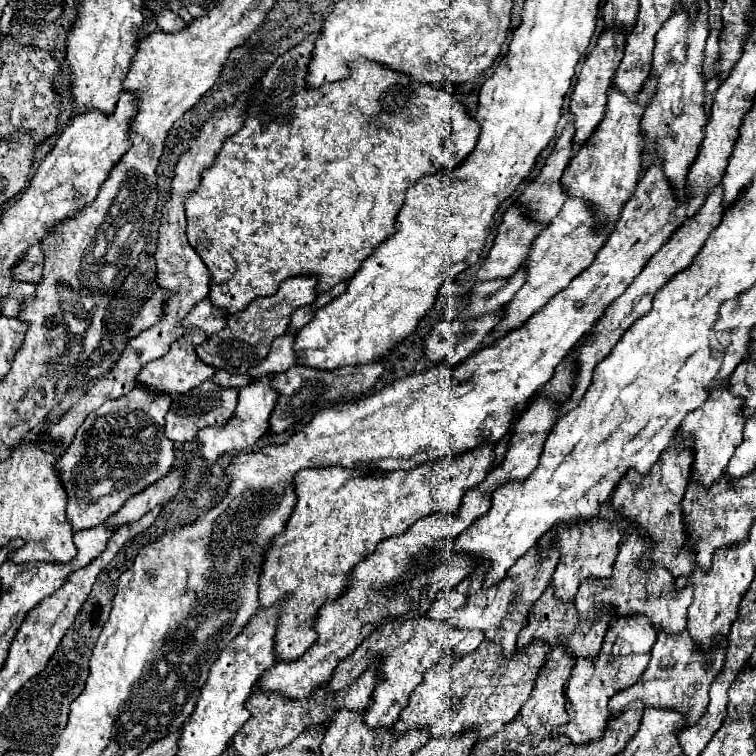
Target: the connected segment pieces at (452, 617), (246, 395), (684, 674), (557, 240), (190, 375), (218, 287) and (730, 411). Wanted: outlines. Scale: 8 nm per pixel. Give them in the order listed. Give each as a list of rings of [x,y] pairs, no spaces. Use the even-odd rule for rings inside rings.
[[[532,548],[524,558],[520,558],[500,580],[500,584],[482,590],[482,570],[472,572],[466,576],[458,586],[438,592],[436,600],[428,608],[426,616],[432,620],[442,620],[458,628],[478,628],[484,632],[484,642],[498,642],[502,648],[504,658],[512,658],[516,654],[516,636],[524,628],[528,612],[532,604],[540,598],[544,588],[548,588],[552,572],[558,562],[558,550],[550,548],[542,554],[538,554],[536,548]]]
[[[258,378],[254,384],[238,390],[238,408],[234,418],[224,428],[204,428],[198,432],[198,444],[200,444],[200,456],[204,458],[204,464],[214,464],[224,452],[242,452],[256,444],[256,440],[264,434],[268,434],[268,416],[272,414],[272,408],[276,408],[278,392],[272,388],[272,378]]]
[[[686,630],[678,636],[668,636],[664,632],[658,632],[658,640],[652,646],[650,664],[648,664],[646,672],[634,686],[626,688],[624,692],[618,692],[618,696],[614,696],[610,700],[610,704],[608,704],[610,718],[618,716],[632,702],[642,702],[644,706],[660,706],[660,708],[670,708],[670,710],[682,712],[684,728],[696,724],[696,720],[700,720],[700,716],[704,716],[704,712],[706,712],[708,688],[720,674],[720,668],[724,666],[724,648],[726,648],[726,640],[722,642],[720,648],[716,648],[716,652],[712,652],[712,656],[708,656],[708,654],[702,654],[692,644]]]
[[[574,198],[574,200],[564,202],[560,216],[556,216],[556,220],[552,220],[552,224],[548,228],[544,228],[540,232],[540,236],[532,242],[528,258],[524,262],[526,282],[516,292],[516,296],[506,304],[504,316],[500,318],[496,328],[488,334],[488,338],[484,340],[482,346],[488,346],[488,344],[496,342],[498,338],[502,338],[506,332],[524,326],[534,312],[538,312],[550,298],[554,298],[560,290],[564,290],[582,270],[586,270],[592,264],[596,252],[602,248],[602,244],[608,240],[608,236],[614,228],[614,226],[606,226],[602,232],[596,234],[596,232],[592,232],[592,226],[594,226],[592,212],[588,210],[584,200]]]
[[[186,332],[180,340],[176,340],[170,350],[162,356],[152,360],[150,364],[146,364],[140,370],[140,376],[136,378],[140,384],[158,390],[158,392],[168,392],[168,394],[184,394],[196,386],[200,386],[204,380],[210,380],[216,372],[216,368],[204,364],[198,356],[196,356],[196,346],[200,346],[206,340],[206,336],[202,332]]]
[[[310,34],[304,38],[298,46],[284,52],[260,78],[256,90],[252,92],[252,100],[248,102],[248,112],[242,128],[232,134],[222,150],[218,152],[214,164],[204,170],[204,176],[196,188],[196,192],[186,200],[186,236],[190,246],[198,252],[198,256],[204,260],[204,264],[210,270],[210,300],[218,308],[226,308],[228,312],[238,312],[240,308],[246,308],[254,298],[276,294],[280,282],[284,278],[296,276],[296,274],[314,274],[318,278],[318,292],[326,292],[332,286],[336,286],[342,280],[348,280],[354,276],[354,272],[360,268],[364,258],[368,258],[378,244],[382,244],[388,236],[392,236],[394,220],[404,204],[404,192],[410,184],[414,184],[424,174],[434,174],[442,168],[454,168],[464,160],[476,146],[480,122],[458,102],[454,100],[446,90],[436,88],[432,84],[418,84],[408,74],[400,74],[384,64],[376,64],[372,60],[354,60],[350,66],[350,76],[338,82],[322,84],[320,88],[308,88],[306,76],[308,76],[308,64],[312,62],[312,48],[314,40],[318,40],[320,34]]]
[[[728,382],[720,384],[720,388],[712,390],[708,400],[694,412],[690,412],[684,420],[682,426],[676,434],[676,438],[692,438],[694,440],[694,464],[692,464],[692,476],[690,480],[696,484],[702,484],[704,490],[708,490],[716,480],[722,478],[724,474],[724,464],[730,462],[736,446],[742,440],[742,428],[744,428],[744,418],[740,414],[742,400],[732,396],[728,392]]]

